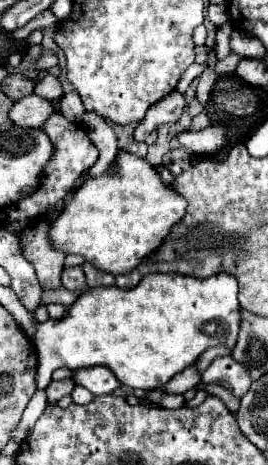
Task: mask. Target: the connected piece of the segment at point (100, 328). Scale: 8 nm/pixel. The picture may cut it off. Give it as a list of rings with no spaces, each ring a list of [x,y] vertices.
[[[153,273],[139,281],[131,289],[95,287],[79,295],[79,299],[67,309],[67,315],[59,321],[47,319],[35,323],[33,345],[37,349],[37,389],[46,389],[52,373],[59,367],[73,371],[93,365],[107,365],[123,385],[133,389],[157,389],[163,387],[173,375],[191,367],[197,357],[209,349],[227,343],[235,347],[241,327],[241,309],[237,301],[237,283],[231,275],[213,275],[207,279],[183,277],[179,273]]]

